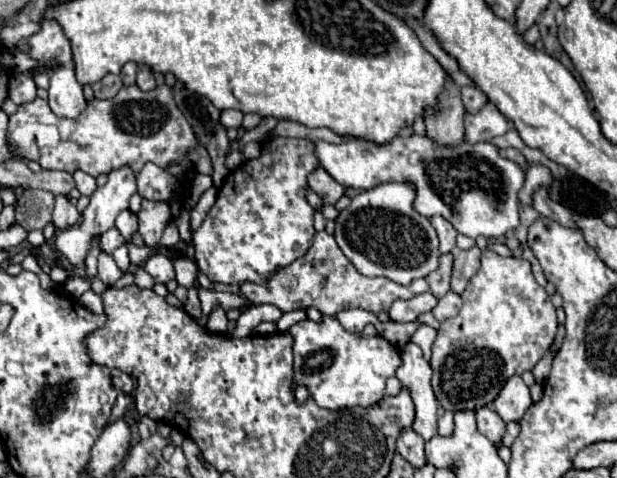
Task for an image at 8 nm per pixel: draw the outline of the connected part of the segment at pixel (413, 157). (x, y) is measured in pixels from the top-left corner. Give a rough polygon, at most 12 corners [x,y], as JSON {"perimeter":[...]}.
{"perimeter":[[396,135],[318,141],[344,187],[412,183],[458,233],[518,227],[524,173],[500,149]]}

